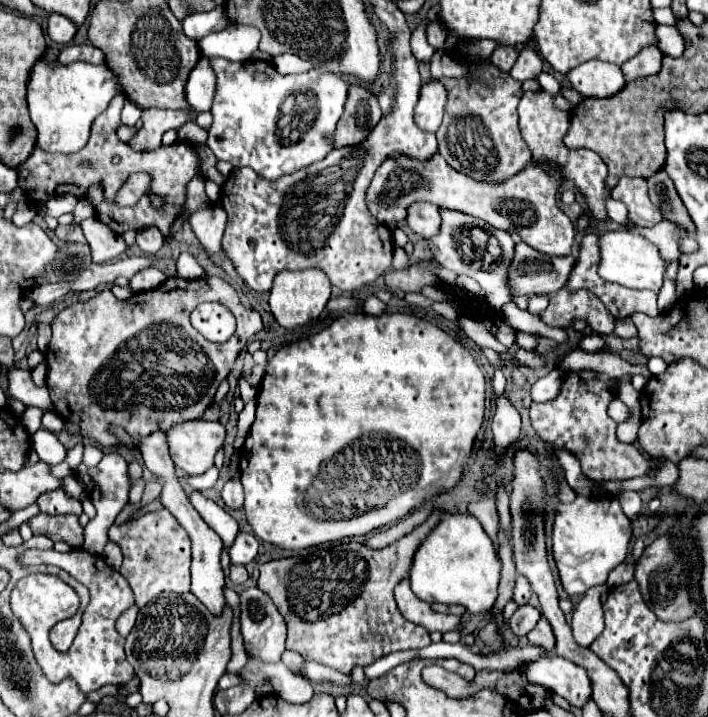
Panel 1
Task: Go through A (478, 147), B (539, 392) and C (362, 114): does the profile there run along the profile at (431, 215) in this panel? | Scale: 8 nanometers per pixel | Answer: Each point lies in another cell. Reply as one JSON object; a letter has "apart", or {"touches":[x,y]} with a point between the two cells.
{"A":"apart","B":"apart","C":"apart"}

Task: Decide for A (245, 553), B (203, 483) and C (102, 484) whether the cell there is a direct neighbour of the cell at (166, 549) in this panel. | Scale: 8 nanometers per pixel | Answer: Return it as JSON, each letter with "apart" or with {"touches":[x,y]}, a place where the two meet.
{"A":"apart","B":"apart","C":{"touches":[108,530]}}

